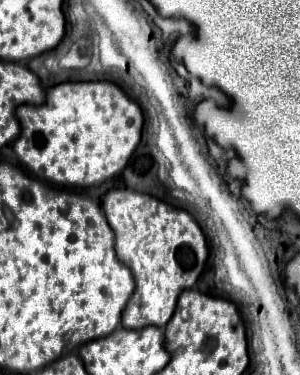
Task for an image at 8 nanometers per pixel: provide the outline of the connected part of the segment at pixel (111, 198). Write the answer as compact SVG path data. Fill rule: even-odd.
M130 188L110 190L102 202L102 210L116 236L116 254L130 268L136 284L124 308L122 326L164 328L174 314L180 292L192 288L204 270L208 248L200 226L186 210Z

